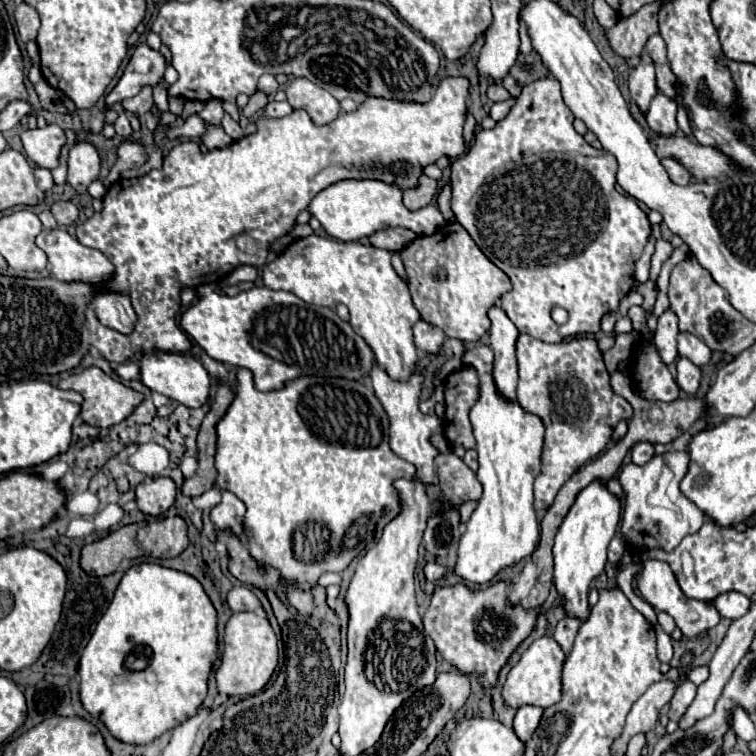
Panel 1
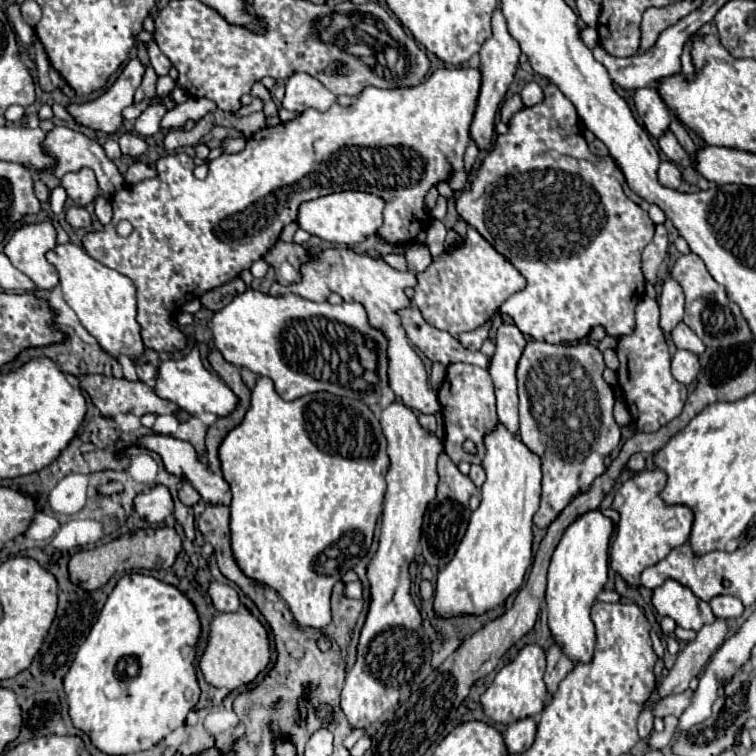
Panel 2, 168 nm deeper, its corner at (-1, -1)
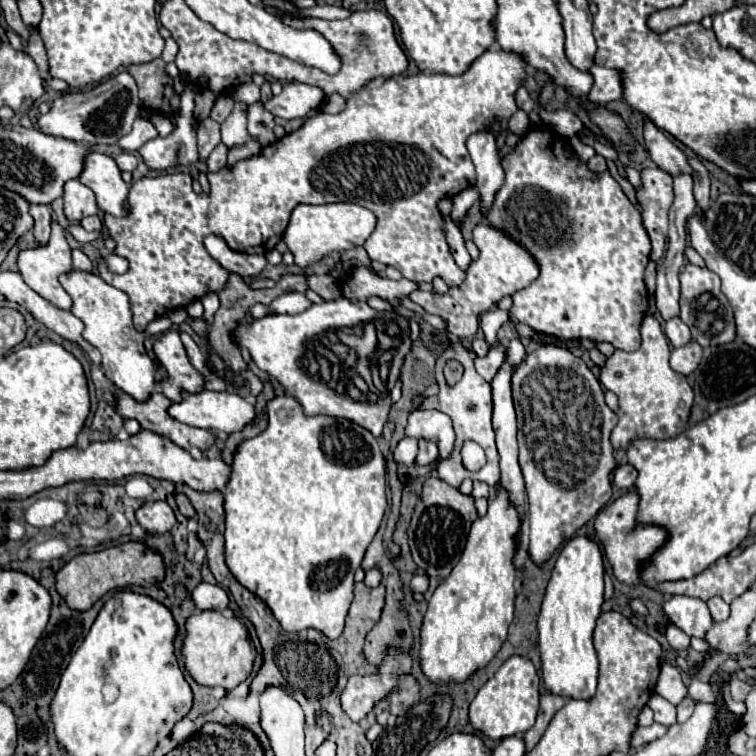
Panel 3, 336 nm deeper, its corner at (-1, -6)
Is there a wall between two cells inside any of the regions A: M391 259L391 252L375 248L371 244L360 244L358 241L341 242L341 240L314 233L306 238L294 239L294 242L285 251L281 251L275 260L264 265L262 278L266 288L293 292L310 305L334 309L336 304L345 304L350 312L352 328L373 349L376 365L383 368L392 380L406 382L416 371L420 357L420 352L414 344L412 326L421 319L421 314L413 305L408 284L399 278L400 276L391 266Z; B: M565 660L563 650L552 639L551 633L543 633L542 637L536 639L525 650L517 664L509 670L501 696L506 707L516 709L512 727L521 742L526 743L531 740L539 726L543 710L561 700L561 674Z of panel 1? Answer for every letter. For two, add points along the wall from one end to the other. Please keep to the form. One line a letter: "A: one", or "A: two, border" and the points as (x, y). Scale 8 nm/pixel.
A: one
B: two, border (516, 709), (527, 704), (543, 709)

